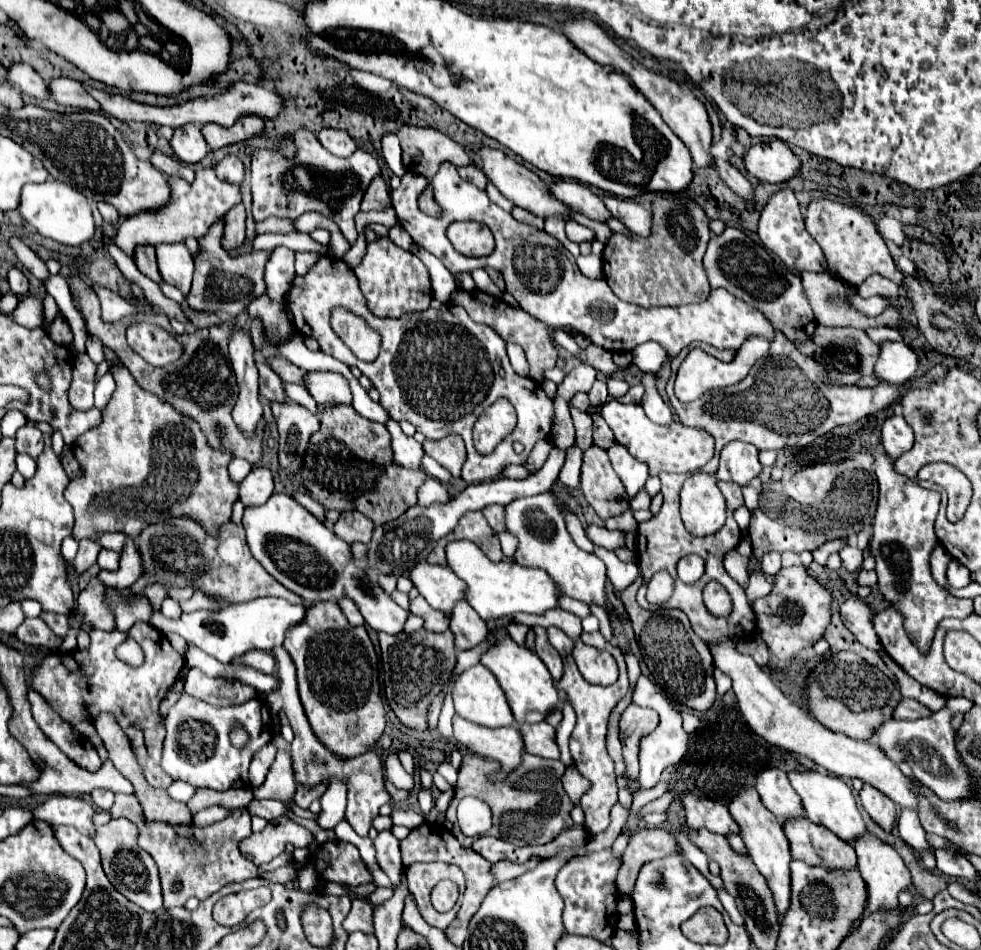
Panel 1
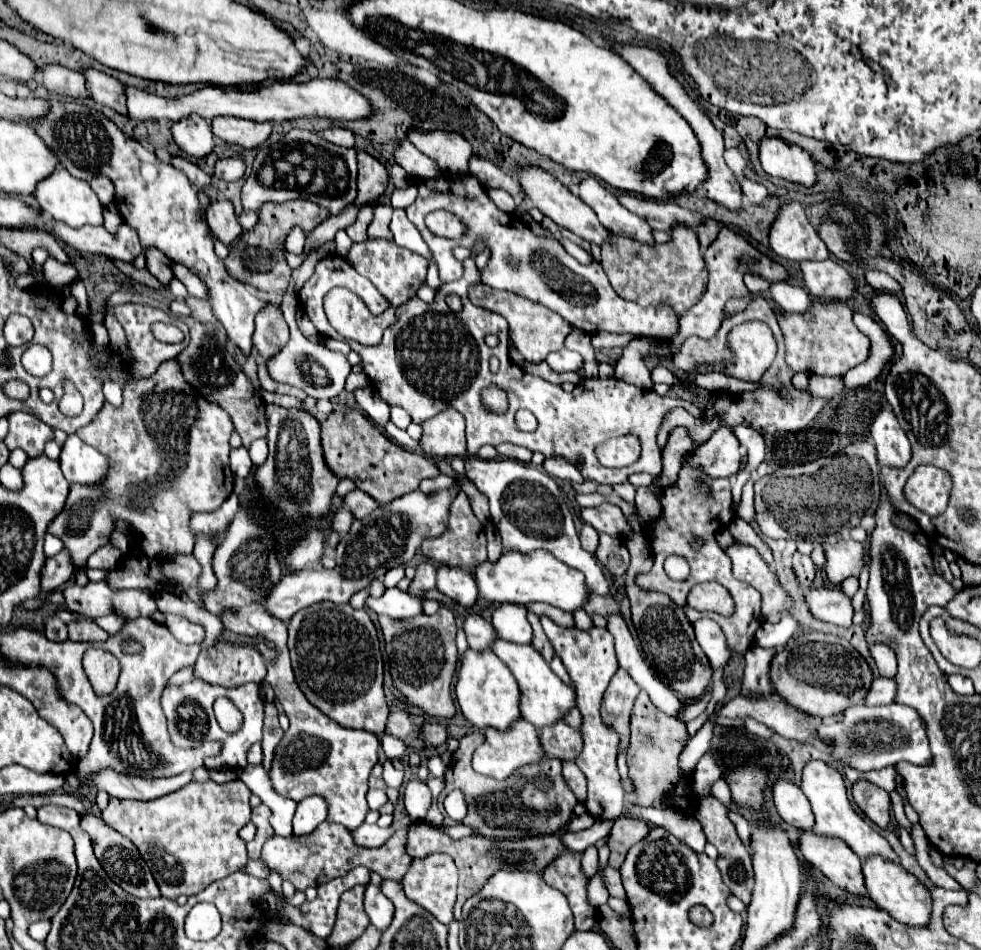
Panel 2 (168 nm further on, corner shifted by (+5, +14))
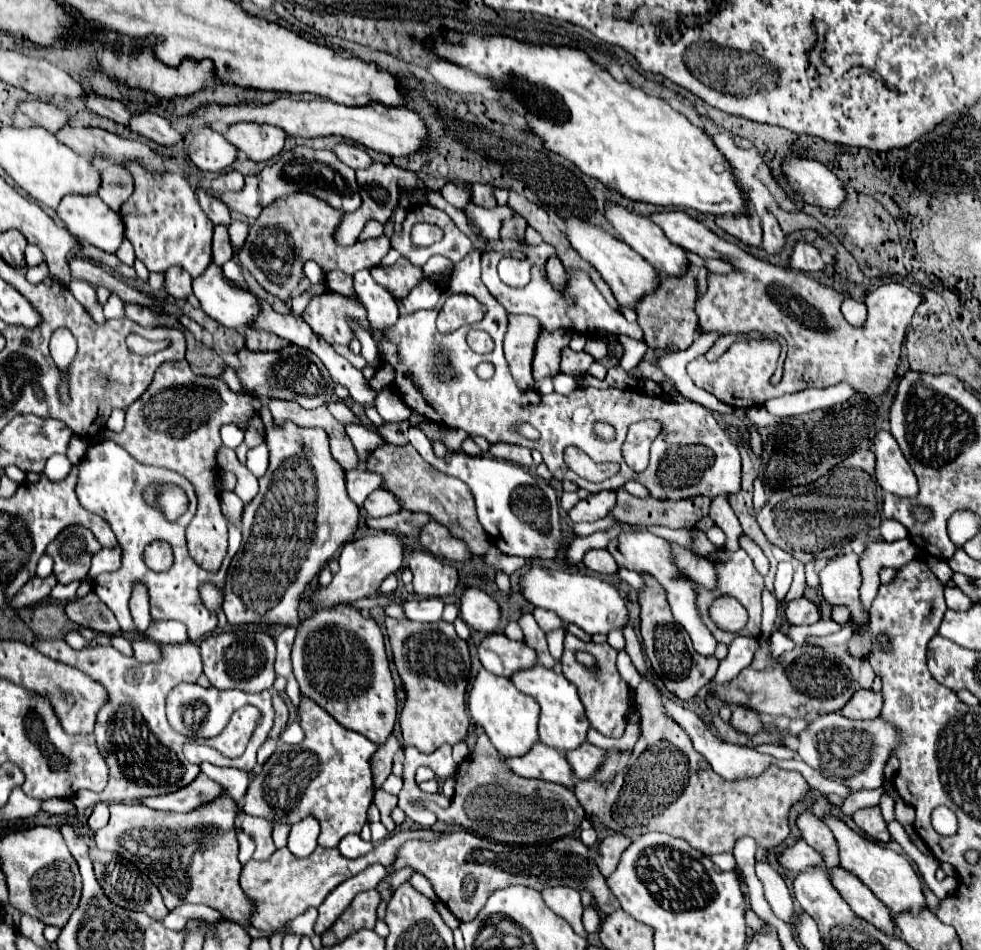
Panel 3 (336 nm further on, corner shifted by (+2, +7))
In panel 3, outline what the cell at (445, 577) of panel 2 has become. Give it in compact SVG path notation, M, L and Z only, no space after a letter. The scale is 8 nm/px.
M466 587L460 597L460 617L476 631L492 633L498 627L498 603L488 597L480 587Z

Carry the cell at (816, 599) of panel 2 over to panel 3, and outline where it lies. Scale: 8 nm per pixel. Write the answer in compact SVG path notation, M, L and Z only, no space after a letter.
M806 597L786 603L786 619L792 625L812 625L820 621L820 609Z

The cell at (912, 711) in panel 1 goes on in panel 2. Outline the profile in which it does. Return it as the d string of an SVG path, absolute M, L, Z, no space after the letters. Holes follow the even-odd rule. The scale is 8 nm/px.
M877 676L877 678L873 678L873 684L865 696L865 706L881 706L885 702L887 704L894 702L896 691L897 685L893 678ZM881 698L887 698L887 700L881 700Z

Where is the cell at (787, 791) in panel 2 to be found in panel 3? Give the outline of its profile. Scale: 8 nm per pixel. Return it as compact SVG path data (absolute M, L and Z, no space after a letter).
M804 811L798 815L796 821L802 839L814 847L818 853L824 855L824 865L826 869L838 865L838 851L836 851L836 841L832 831L824 825L822 819L818 819L816 815L812 815L810 811Z

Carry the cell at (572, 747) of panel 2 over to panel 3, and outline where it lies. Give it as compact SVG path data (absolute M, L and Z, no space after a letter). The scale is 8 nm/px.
M590 743L580 745L580 749L570 749L568 753L564 753L568 757L568 763L572 765L572 771L578 779L590 779L594 777L602 757L604 757L604 749L594 747Z

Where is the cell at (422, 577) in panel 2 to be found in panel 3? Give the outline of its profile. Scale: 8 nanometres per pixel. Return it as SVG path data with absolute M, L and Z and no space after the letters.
M414 551L406 559L408 569L414 573L414 593L422 597L448 597L454 593L458 583L458 571L450 563L424 553Z

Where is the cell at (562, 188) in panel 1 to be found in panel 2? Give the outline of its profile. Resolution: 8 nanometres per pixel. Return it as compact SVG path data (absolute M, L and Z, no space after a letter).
M585 178L585 182L581 182L577 186L577 194L579 198L591 206L599 218L599 222L609 228L613 234L617 236L627 236L633 240L639 240L643 244L653 246L653 230L647 224L645 218L631 214L625 206L619 204L617 196L611 194L601 182L597 182L595 178Z

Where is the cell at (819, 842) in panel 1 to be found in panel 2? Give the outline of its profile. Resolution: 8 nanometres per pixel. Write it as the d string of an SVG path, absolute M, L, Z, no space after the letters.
M801 832L799 850L805 860L823 872L835 886L855 896L867 896L861 860L853 850L841 846L841 842L833 838L817 838L813 832Z

